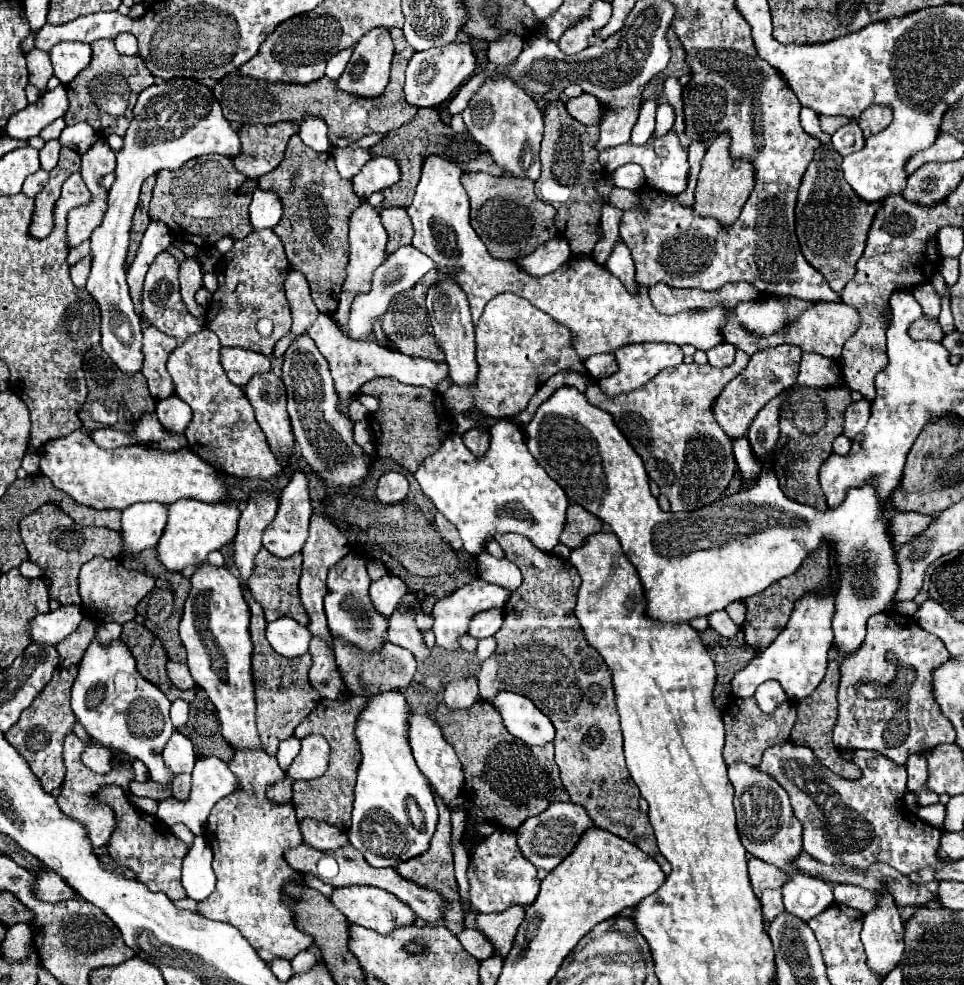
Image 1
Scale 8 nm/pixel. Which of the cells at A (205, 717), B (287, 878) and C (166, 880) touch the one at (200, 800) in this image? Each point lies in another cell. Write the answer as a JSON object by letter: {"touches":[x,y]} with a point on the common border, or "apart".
{"A":{"touches":[214,755]},"B":{"touches":[223,796]},"C":{"touches":[163,821]}}

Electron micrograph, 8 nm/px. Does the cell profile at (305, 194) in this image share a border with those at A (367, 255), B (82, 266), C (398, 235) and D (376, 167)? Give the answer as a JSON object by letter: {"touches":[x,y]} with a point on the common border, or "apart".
{"A":{"touches":[348,252]},"B":"apart","C":"apart","D":{"touches":[354,191]}}

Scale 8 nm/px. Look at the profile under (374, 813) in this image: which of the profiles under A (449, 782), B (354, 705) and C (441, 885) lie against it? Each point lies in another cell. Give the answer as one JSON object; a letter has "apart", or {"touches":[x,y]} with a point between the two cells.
{"A":{"touches":[415,759]},"B":{"touches":[359,762]},"C":{"touches":[430,839]}}

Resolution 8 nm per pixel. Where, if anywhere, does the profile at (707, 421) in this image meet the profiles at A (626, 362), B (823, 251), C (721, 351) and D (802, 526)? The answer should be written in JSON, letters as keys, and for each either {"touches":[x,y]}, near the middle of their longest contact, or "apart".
{"A":{"touches":[638,387]},"B":"apart","C":{"touches":[723,366]},"D":{"touches":[621,432]}}

